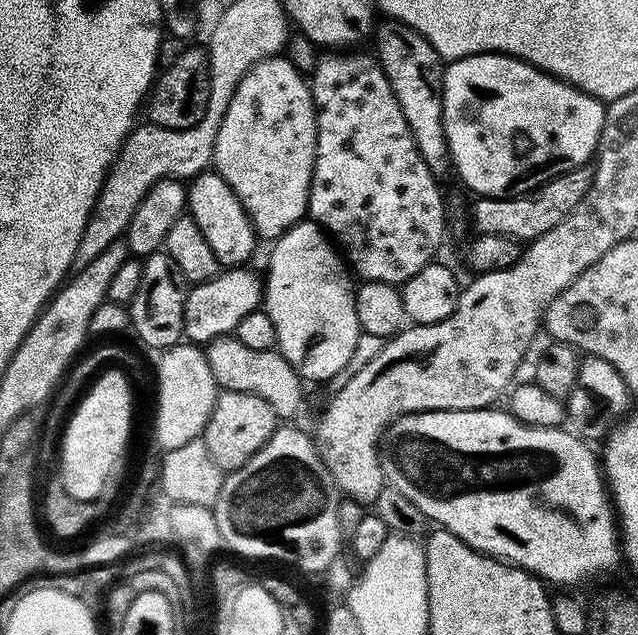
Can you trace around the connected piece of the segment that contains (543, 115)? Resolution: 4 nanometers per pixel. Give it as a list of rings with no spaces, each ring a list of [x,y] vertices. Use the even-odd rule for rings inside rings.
[[[471,55],[465,59],[451,60],[444,69],[444,92],[442,93],[442,109],[444,110],[444,128],[446,129],[446,141],[452,154],[452,166],[455,174],[460,174],[460,179],[475,194],[490,199],[506,199],[510,195],[524,195],[536,187],[541,187],[546,181],[550,181],[559,175],[565,175],[567,171],[573,171],[575,167],[585,166],[595,156],[596,146],[602,133],[604,124],[605,104],[594,96],[580,91],[576,87],[564,83],[554,75],[546,71],[539,71],[532,63],[524,59],[516,59],[513,55]]]

